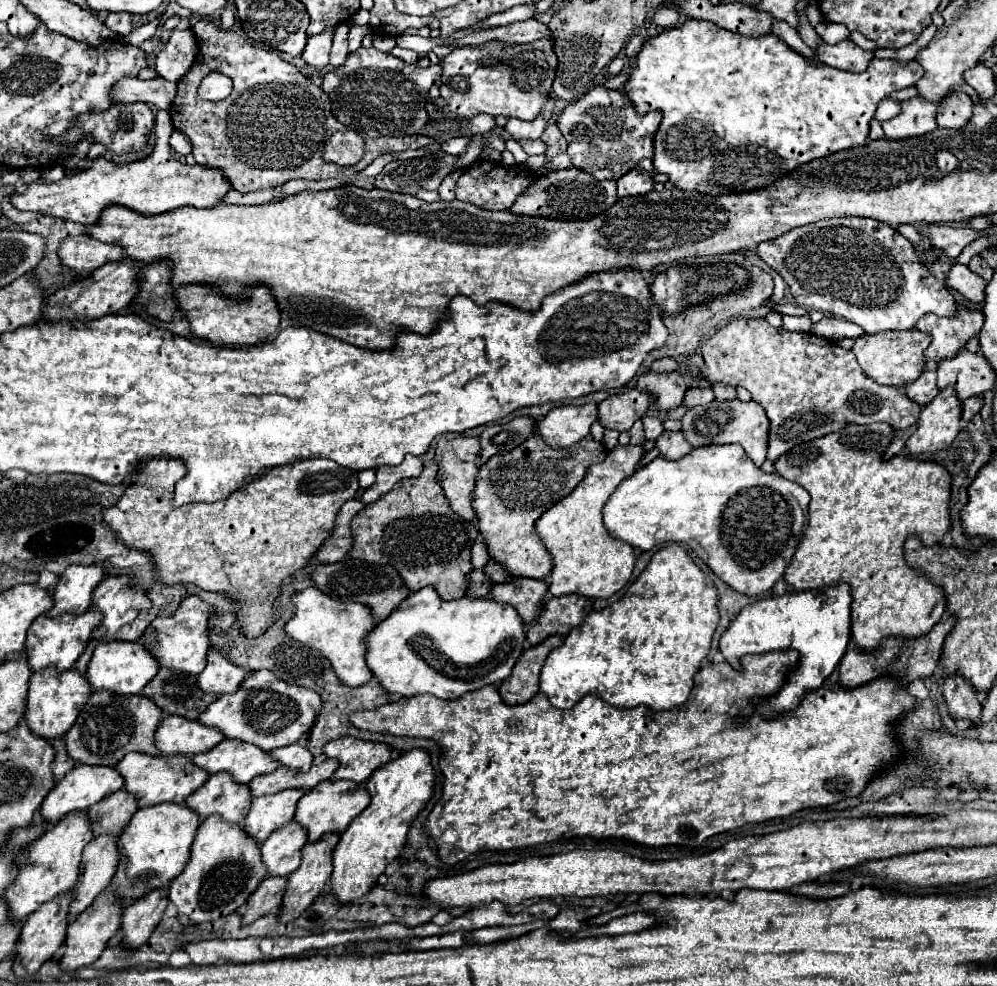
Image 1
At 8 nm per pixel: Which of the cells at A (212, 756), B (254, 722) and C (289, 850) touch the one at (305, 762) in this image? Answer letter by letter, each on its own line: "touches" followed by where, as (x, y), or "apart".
A: touches (275, 758)
B: touches (284, 746)
C: apart

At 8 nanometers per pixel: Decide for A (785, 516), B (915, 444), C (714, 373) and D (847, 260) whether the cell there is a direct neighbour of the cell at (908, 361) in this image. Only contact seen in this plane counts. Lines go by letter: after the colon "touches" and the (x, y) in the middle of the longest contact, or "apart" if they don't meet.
A: apart
B: apart
C: touches (870, 376)
D: touches (890, 330)

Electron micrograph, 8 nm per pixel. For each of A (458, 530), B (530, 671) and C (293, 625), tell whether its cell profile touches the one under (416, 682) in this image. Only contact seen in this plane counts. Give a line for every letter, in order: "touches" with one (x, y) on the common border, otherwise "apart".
A: touches (438, 593)
B: touches (512, 668)
C: touches (366, 650)

